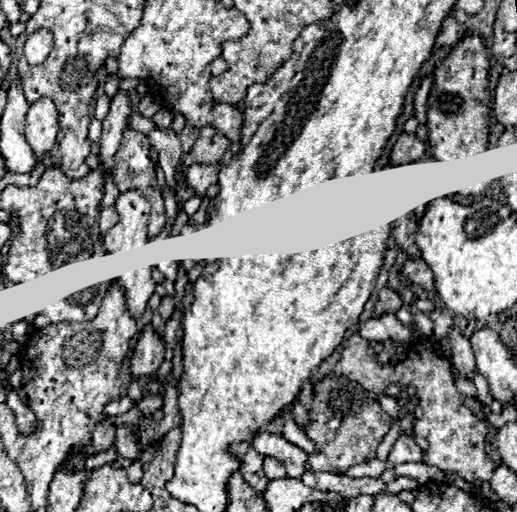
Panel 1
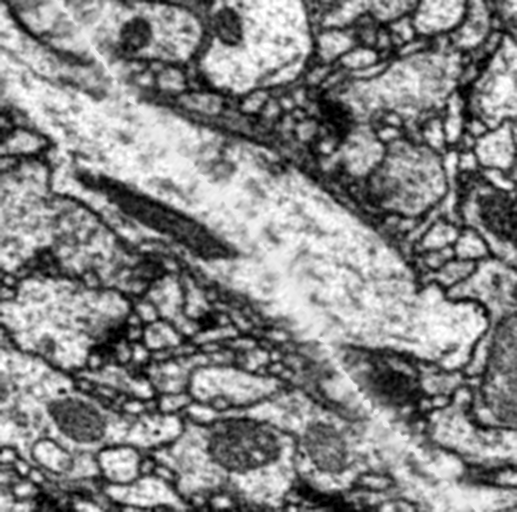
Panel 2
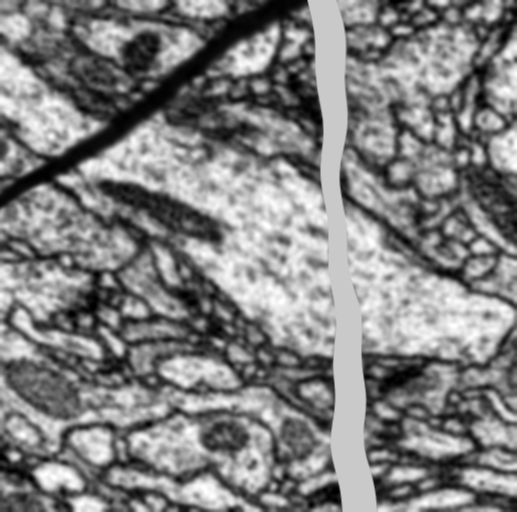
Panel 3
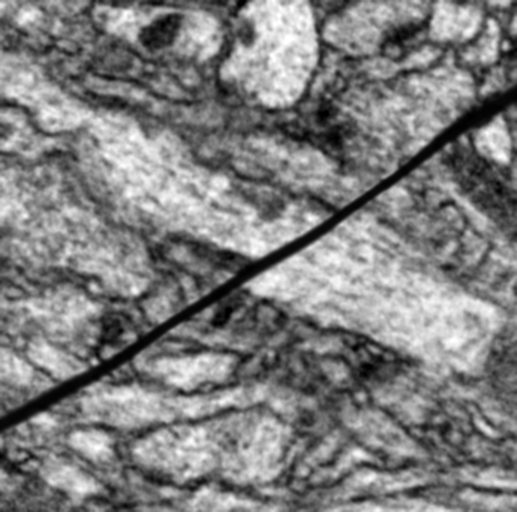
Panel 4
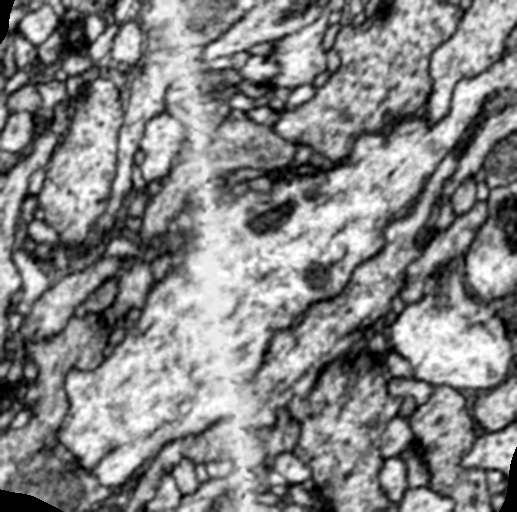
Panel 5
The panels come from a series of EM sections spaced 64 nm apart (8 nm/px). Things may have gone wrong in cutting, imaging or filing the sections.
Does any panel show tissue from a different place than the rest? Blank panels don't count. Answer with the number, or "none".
none

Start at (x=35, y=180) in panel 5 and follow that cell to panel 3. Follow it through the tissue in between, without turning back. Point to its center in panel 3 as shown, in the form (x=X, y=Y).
(x=269, y=500)

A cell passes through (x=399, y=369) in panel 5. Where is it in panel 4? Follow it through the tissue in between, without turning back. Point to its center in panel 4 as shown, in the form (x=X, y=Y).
(x=324, y=81)

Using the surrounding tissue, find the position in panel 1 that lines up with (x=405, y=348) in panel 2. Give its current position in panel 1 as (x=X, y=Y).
(x=183, y=439)

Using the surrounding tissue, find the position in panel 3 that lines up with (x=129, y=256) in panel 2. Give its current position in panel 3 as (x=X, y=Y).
(x=101, y=235)

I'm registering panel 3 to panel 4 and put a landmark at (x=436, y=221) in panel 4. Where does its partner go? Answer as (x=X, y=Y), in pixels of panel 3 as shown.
(x=446, y=228)

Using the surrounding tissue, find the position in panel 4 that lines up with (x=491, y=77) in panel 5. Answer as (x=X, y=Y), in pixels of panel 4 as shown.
(x=32, y=104)

